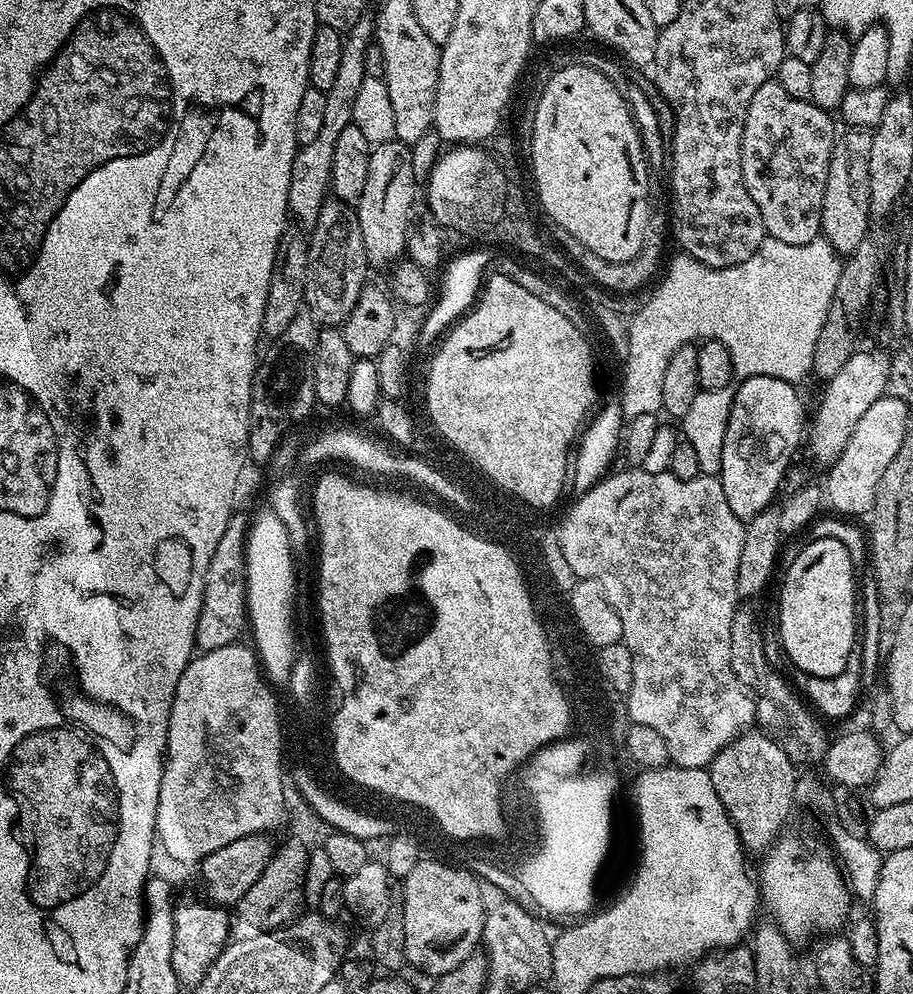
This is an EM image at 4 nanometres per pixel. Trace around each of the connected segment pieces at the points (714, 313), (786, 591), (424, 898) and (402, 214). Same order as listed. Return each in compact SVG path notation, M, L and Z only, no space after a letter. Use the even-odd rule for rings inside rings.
M766 238L746 262L729 268L711 268L692 256L679 255L667 261L660 289L649 295L645 310L637 316L628 381L618 397L625 417L661 411L662 378L670 357L678 346L693 342L722 341L730 350L732 371L740 378L773 376L799 385L810 376L814 346L842 267L828 240L790 246Z
M817 535L789 562L780 588L778 631L791 667L818 678L846 670L846 658L858 642L858 589L850 554L838 538Z
M443 859L413 863L402 880L406 958L411 967L431 978L445 976L454 970L454 966L462 966L462 962L477 951L486 913L481 881L467 867L451 868L440 860Z
M394 139L373 147L370 154L370 171L362 198L356 203L358 226L362 226L362 246L368 255L369 265L392 266L405 255L408 246L408 223L412 221L412 208L418 203L418 181L414 178L414 162L409 145Z

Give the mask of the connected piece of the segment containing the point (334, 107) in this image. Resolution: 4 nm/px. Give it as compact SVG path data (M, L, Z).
M365 14L352 28L349 28L344 36L342 46L342 62L338 66L338 78L334 78L334 86L324 93L326 98L326 110L322 121L322 131L318 133L318 138L314 142L299 145L296 149L296 157L290 170L290 190L288 191L288 210L294 217L295 223L300 226L311 226L316 223L318 210L322 210L326 195L329 193L332 183L332 163L334 162L334 142L338 142L338 134L346 130L346 126L352 123L354 114L354 98L358 95L358 89L362 87L364 81L364 63L366 62L366 50L368 45L374 40L374 20L371 15Z

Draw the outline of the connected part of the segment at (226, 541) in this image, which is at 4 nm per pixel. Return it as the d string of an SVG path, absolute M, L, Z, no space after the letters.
M240 510L233 511L223 532L214 558L210 558L210 570L206 570L206 586L202 598L202 610L198 614L196 647L200 652L218 650L241 639L240 631L249 623L247 602L247 542L250 520Z

